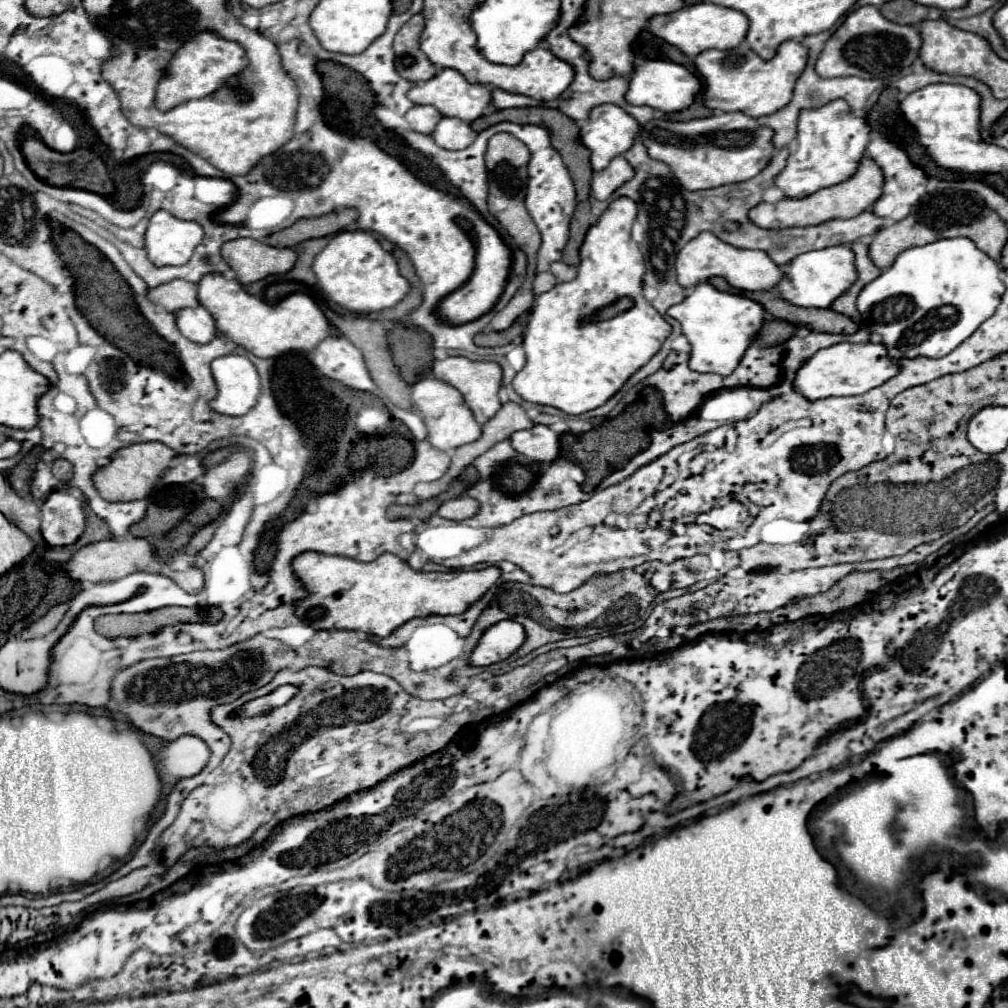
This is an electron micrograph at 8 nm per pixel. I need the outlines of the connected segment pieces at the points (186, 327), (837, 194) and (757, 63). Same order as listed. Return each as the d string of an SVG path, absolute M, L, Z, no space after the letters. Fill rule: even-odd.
M201 305L195 309L183 309L175 313L175 317L179 331L195 343L209 343L217 335L217 327L211 313Z
M863 157L857 173L839 183L825 189L819 189L817 193L801 199L781 199L777 203L759 203L749 211L749 219L763 227L763 229L783 229L783 227L809 227L809 225L821 225L831 219L845 219L855 217L857 213L863 213L881 197L881 169L877 169L877 163L871 157Z
M785 41L769 61L757 57L747 43L729 51L703 51L695 57L695 65L705 81L705 105L719 111L743 111L751 117L771 115L791 101L793 85L805 69L807 57L809 49L799 41Z

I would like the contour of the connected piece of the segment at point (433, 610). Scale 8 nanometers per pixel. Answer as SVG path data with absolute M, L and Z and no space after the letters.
M303 553L293 561L293 569L311 593L297 603L297 617L313 629L353 629L377 637L389 637L395 629L415 617L457 615L477 603L499 579L499 567L473 571L421 573L391 553L363 563L351 557Z

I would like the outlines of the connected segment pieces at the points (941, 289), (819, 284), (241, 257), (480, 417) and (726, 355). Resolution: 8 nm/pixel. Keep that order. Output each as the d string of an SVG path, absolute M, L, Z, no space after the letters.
M967 237L939 239L923 247L911 247L903 251L889 269L885 269L875 281L871 281L861 291L857 299L857 309L863 321L867 319L869 329L881 335L891 359L899 361L903 357L917 355L945 357L953 349L957 349L985 319L989 319L995 313L999 299L1005 291L1005 285L999 279L999 275L1001 265L993 261L987 253L981 253L981 249L977 249L975 243Z
M837 245L837 247L827 247L819 251L809 251L799 257L795 257L785 271L785 277L779 281L777 291L785 301L791 305L799 307L831 307L841 293L849 291L849 285L857 281L857 267L853 265L853 249L847 245Z
M231 239L221 247L221 255L235 271L241 285L249 285L269 275L287 273L297 261L293 249L277 249L259 243L257 239Z
M447 357L433 363L433 375L441 381L451 383L463 393L465 403L473 411L479 425L485 425L485 421L489 421L489 417L493 417L493 413L501 409L501 401L499 401L499 387L503 381L501 365L491 363L491 361L471 361L465 357Z
M711 283L697 285L681 303L673 305L667 315L681 323L683 333L691 343L689 367L699 373L717 375L731 375L735 371L765 323L765 309L761 309L757 301L737 293L719 291Z

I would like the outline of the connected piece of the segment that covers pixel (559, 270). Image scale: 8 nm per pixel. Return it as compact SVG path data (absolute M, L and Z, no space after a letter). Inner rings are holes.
M563 261L553 263L549 271L551 271L559 281L571 281L573 277L577 277L577 267L575 267L575 265L565 265Z

